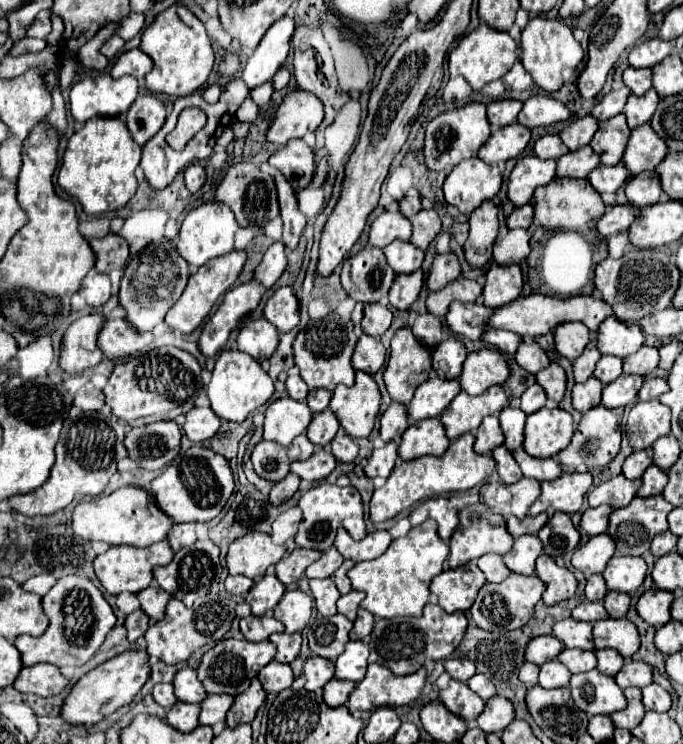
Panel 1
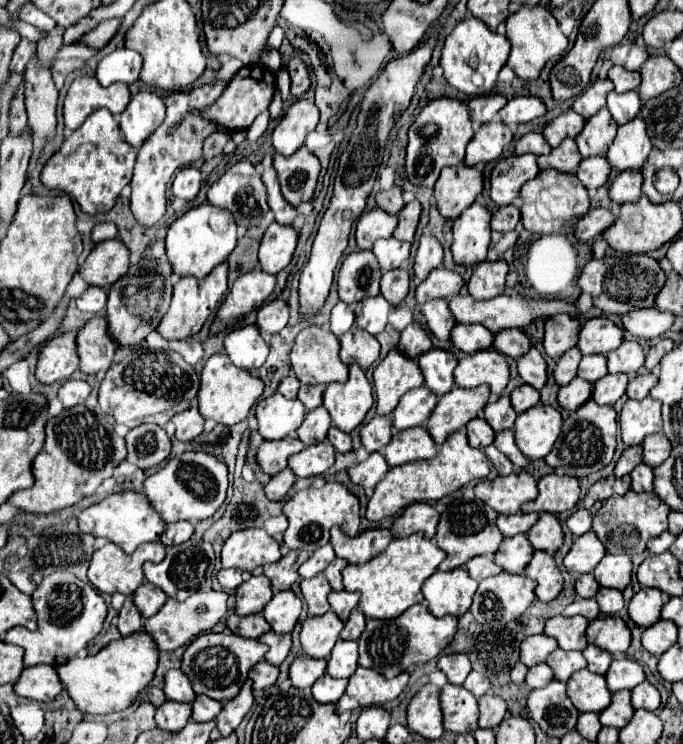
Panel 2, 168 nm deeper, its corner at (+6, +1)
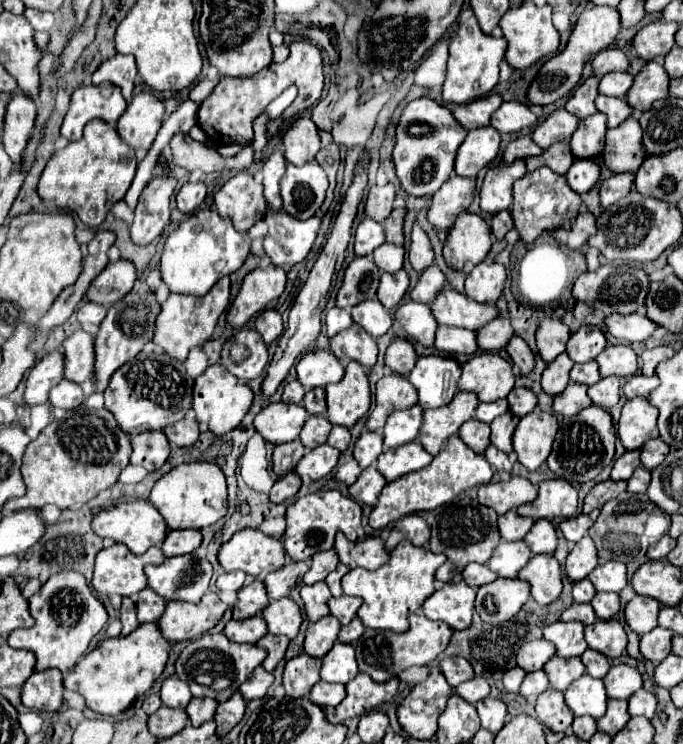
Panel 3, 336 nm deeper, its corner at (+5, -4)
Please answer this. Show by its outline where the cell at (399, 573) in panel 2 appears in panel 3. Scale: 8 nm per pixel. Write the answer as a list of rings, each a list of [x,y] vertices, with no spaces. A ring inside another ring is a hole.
[[[402,542],[390,552],[390,560],[382,564],[378,570],[350,570],[342,578],[342,590],[348,596],[362,596],[364,604],[360,606],[358,616],[364,622],[364,626],[404,632],[408,628],[408,616],[420,610],[424,600],[436,590],[434,574],[438,566],[442,566],[444,562],[444,554],[434,554],[428,546],[414,546],[412,542]]]

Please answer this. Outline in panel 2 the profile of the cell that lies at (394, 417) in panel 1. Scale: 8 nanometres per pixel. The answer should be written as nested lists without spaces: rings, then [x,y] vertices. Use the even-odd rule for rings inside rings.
[[[377,415],[361,429],[361,443],[367,453],[381,453],[391,441],[391,417]]]

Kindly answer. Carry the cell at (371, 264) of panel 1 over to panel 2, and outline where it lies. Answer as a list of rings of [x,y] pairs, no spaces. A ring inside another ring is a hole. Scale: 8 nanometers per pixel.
[[[353,251],[339,271],[339,299],[347,305],[379,295],[381,267],[373,251]]]

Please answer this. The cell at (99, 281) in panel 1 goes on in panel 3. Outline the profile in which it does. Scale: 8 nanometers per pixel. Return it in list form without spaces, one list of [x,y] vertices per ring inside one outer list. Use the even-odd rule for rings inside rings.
[[[84,302],[82,306],[80,306],[80,310],[78,310],[78,320],[82,322],[82,324],[100,324],[102,320],[104,320],[104,316],[106,316],[106,306],[102,306],[102,304],[96,304],[96,302]]]

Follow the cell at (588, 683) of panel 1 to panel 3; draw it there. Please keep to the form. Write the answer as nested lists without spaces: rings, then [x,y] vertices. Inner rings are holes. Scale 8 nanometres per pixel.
[[[590,674],[574,680],[566,690],[566,704],[574,712],[574,716],[592,716],[600,718],[606,714],[606,686],[602,680],[592,678]]]

